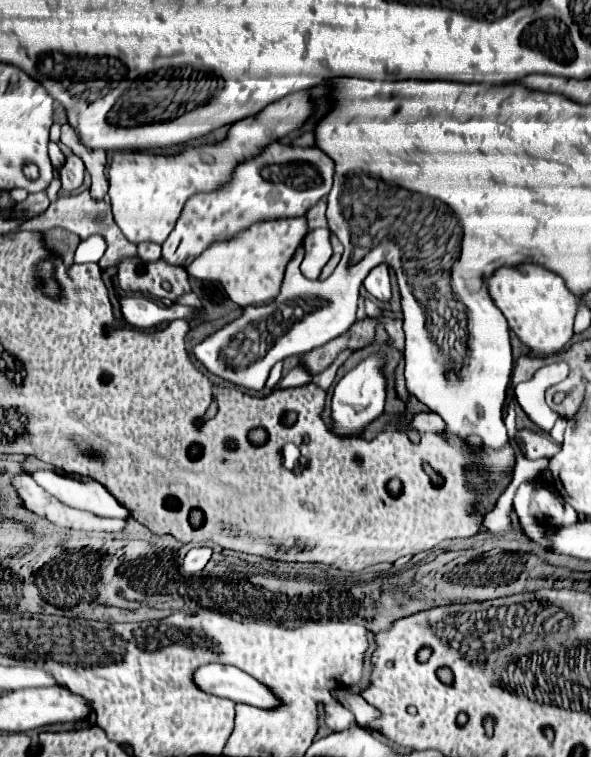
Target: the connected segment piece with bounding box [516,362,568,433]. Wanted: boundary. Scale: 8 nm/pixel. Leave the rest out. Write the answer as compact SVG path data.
M554 362L548 366L542 366L528 382L520 382L516 386L516 400L520 408L526 412L526 416L548 433L558 420L558 414L546 404L546 390L558 382L562 382L568 376L568 364L566 362Z

